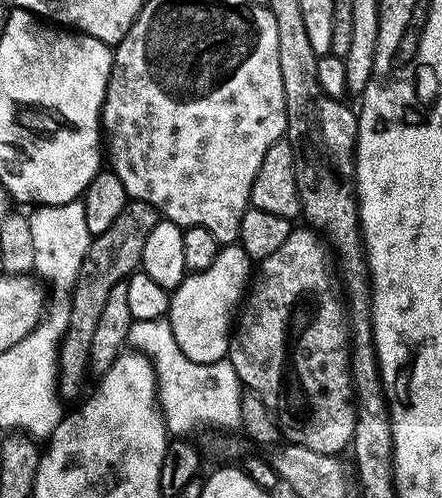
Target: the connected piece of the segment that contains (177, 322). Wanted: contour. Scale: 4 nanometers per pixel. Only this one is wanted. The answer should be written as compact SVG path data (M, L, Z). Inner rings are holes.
M227 244L207 268L188 273L181 285L172 291L167 319L181 352L189 360L215 363L228 355L233 319L246 293L252 270L252 259L242 246Z

